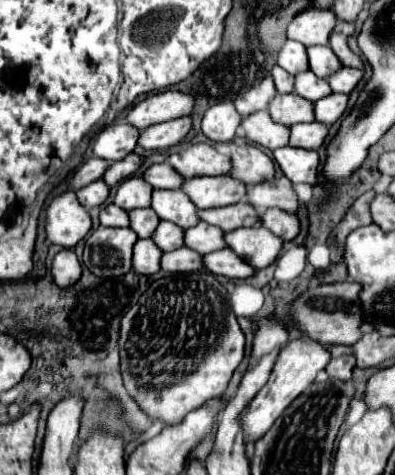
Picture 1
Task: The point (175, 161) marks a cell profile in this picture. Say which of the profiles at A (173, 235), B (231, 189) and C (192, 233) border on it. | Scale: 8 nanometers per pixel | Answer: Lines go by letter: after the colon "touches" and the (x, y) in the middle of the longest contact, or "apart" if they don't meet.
A: apart
B: touches (204, 175)
C: apart

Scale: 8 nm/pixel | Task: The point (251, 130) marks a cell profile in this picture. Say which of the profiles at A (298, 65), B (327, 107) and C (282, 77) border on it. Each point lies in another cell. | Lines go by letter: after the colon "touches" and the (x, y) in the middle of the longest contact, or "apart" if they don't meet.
A: apart
B: apart
C: apart

